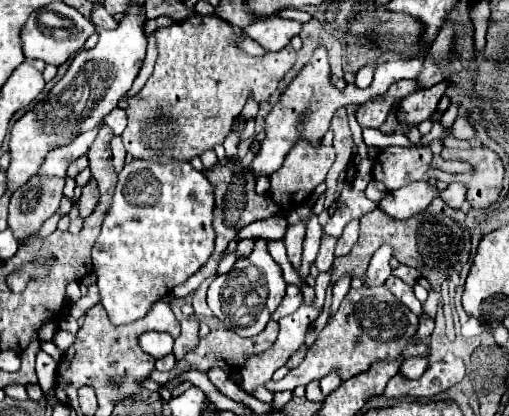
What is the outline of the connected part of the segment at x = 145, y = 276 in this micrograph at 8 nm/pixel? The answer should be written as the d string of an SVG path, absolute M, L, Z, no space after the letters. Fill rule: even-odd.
M131 159L129 163L125 163L123 171L119 173L119 181L117 181L117 187L115 187L115 193L113 193L113 201L111 201L111 207L105 215L105 221L103 221L103 227L101 227L101 233L91 249L91 259L93 259L93 271L97 275L97 287L99 287L99 295L101 295L101 305L105 307L109 319L113 325L129 325L137 319L141 319L155 301L159 301L159 297L165 297L171 293L171 289L175 285L181 285L185 283L185 279L189 275L193 275L195 271L199 271L205 261L211 257L213 253L213 241L215 241L215 231L213 231L213 185L207 181L207 177L193 169L189 161L167 161L165 165L161 165L159 161L149 161L149 159Z

